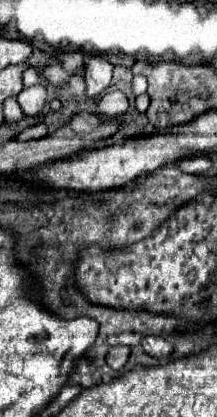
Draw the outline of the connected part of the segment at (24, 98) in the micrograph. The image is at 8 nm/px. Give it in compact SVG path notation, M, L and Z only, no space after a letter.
M33 85L29 89L23 89L17 95L17 101L19 101L19 105L21 105L21 109L27 117L37 117L43 111L45 97L47 97L45 87L43 85Z

